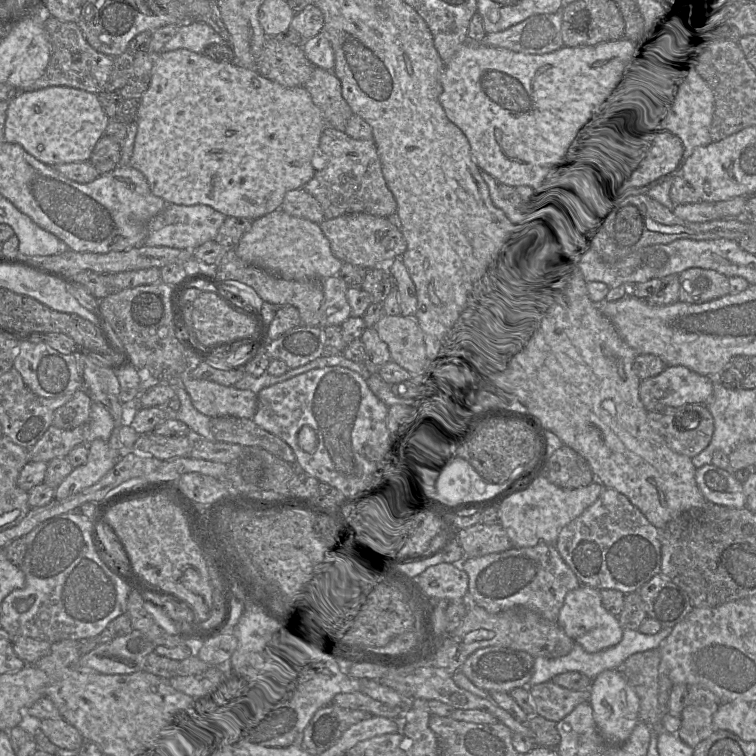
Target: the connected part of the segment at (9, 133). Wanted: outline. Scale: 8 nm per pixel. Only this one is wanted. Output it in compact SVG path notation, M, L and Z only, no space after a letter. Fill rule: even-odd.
M50 86L20 91L9 102L4 135L6 142L22 146L49 166L85 162L90 159L109 121L97 94L67 86Z

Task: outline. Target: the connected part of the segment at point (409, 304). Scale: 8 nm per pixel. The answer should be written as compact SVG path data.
M395 258L386 265L398 290L401 315L415 317L418 309L416 287L401 258Z

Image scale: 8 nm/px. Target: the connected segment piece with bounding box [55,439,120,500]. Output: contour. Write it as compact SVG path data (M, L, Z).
M96 439L88 444L88 458L85 464L74 468L56 488L55 500L67 499L97 483L110 471L120 453L111 449L108 442Z

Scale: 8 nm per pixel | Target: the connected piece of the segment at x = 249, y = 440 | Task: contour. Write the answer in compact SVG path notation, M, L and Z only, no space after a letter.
M224 416L211 418L210 429L218 442L258 446L296 466L291 447L276 435L259 427L253 419Z

